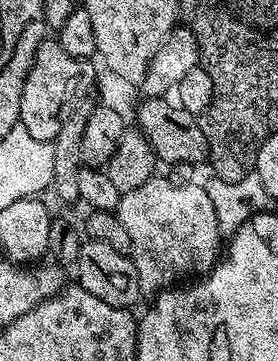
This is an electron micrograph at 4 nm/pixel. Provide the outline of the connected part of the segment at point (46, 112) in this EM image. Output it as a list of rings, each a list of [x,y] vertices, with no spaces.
[[[47,38],[37,47],[33,65],[23,82],[23,98],[19,102],[19,114],[21,115],[19,122],[23,126],[27,126],[28,132],[33,137],[50,142],[57,137],[60,128],[63,127],[63,122],[67,122],[67,118],[71,118],[71,114],[84,101],[81,99],[88,94],[89,87],[93,84],[91,65],[89,60],[80,60],[67,54],[67,50],[63,50],[63,46],[56,39]]]

